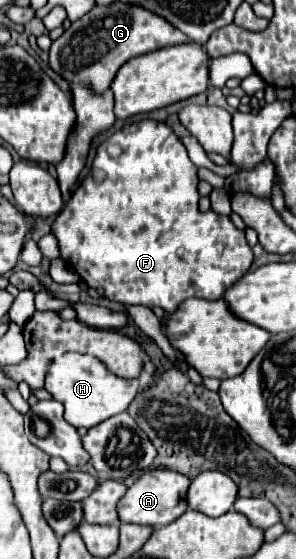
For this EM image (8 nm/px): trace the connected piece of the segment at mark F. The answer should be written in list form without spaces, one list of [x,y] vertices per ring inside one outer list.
[[[145,119],[145,121],[139,121],[139,123],[125,125],[121,131],[111,135],[103,145],[99,145],[97,157],[95,157],[93,167],[91,167],[91,173],[77,185],[71,201],[63,207],[63,211],[57,215],[55,223],[51,225],[51,233],[55,235],[55,239],[59,243],[61,259],[67,261],[67,263],[73,263],[73,259],[77,259],[77,269],[75,271],[79,273],[79,277],[89,287],[103,287],[105,289],[105,297],[109,301],[115,301],[115,303],[121,303],[121,305],[163,307],[167,313],[173,313],[177,309],[177,305],[183,303],[187,297],[203,297],[207,301],[221,299],[225,289],[231,287],[243,273],[247,273],[247,269],[249,269],[249,265],[253,261],[251,247],[245,241],[245,233],[241,229],[237,229],[227,215],[219,215],[215,211],[207,211],[207,213],[199,211],[197,183],[199,183],[197,167],[189,161],[185,145],[181,143],[179,137],[175,137],[175,133],[171,131],[171,127],[167,123]]]

